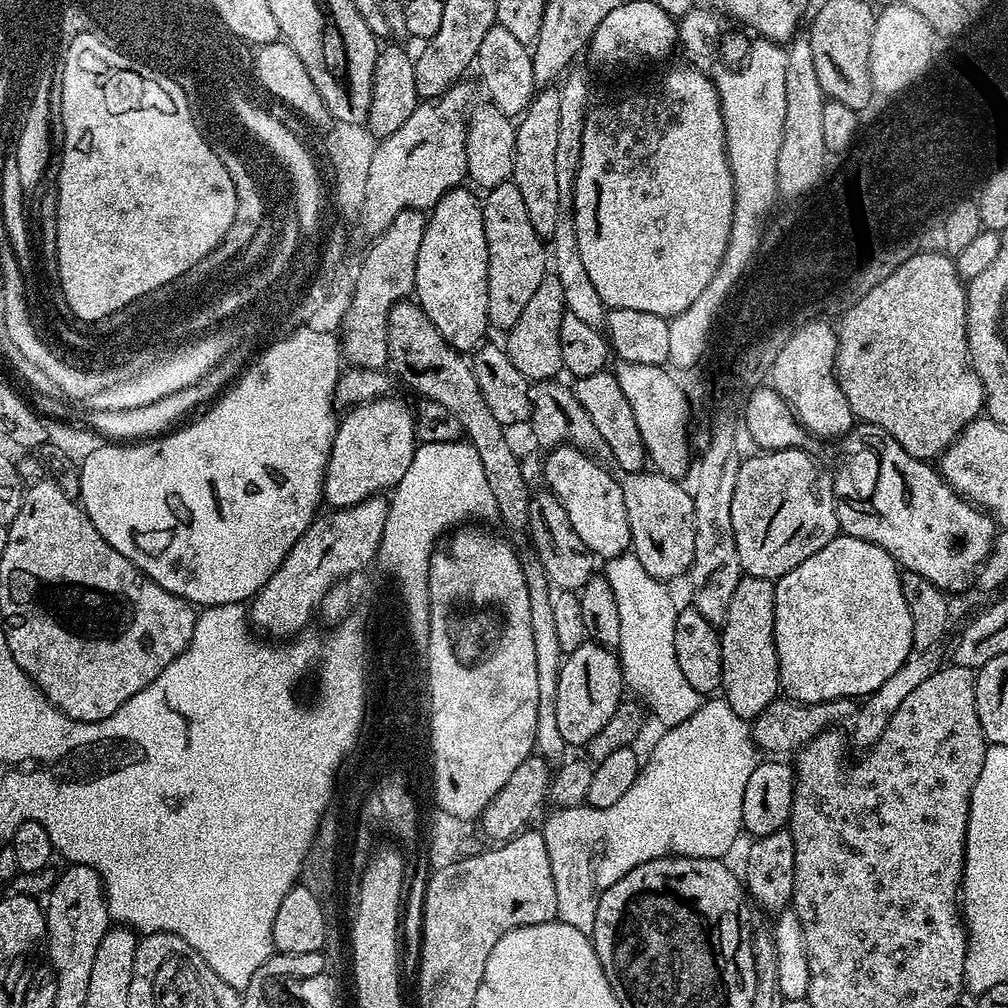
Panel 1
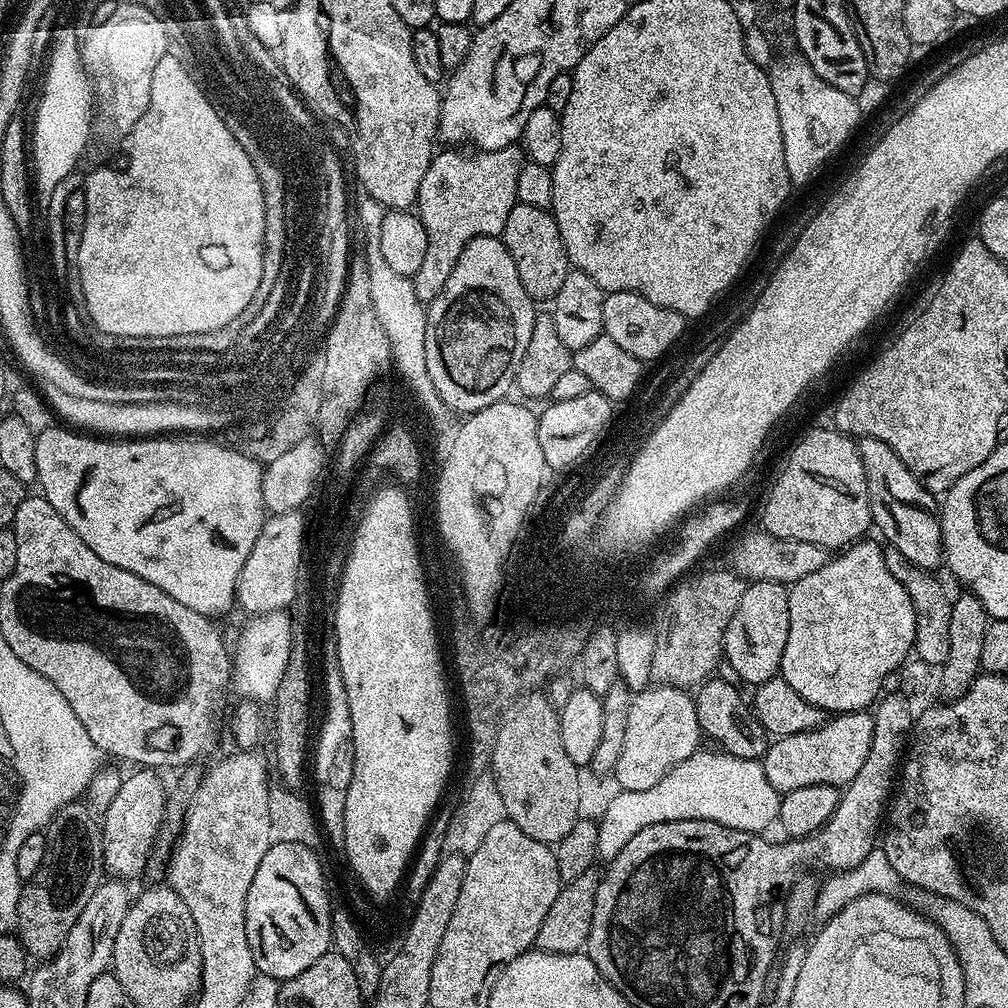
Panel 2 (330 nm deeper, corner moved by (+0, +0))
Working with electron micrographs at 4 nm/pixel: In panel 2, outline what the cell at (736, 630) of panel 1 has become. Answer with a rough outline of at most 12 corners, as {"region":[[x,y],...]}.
{"region":[[749,583],[723,659],[745,685],[779,673],[788,588]]}

